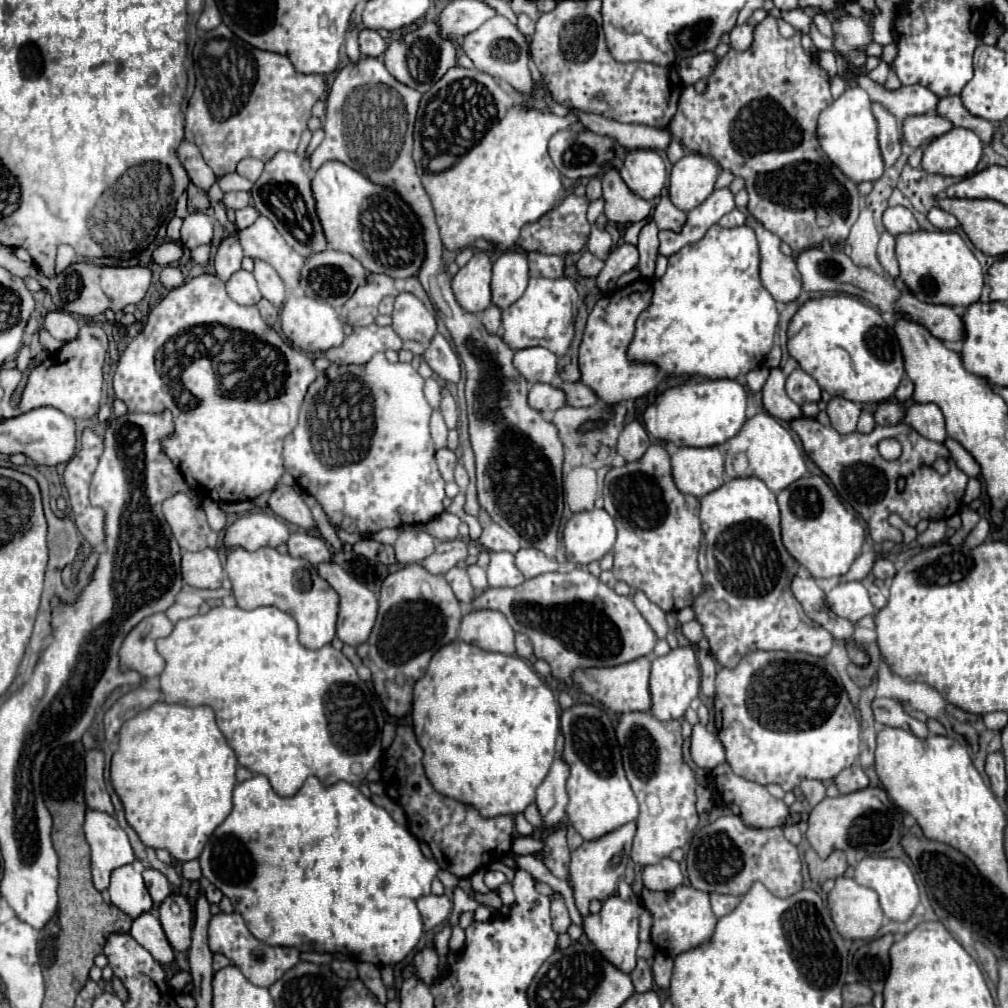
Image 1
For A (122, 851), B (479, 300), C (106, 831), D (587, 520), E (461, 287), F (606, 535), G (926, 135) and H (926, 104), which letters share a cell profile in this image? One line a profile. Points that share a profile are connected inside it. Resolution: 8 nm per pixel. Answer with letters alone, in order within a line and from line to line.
A C
B E
D F
G
H

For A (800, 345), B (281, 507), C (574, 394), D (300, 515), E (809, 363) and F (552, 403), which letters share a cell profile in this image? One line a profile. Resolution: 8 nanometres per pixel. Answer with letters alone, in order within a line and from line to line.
A E
B D
C
F

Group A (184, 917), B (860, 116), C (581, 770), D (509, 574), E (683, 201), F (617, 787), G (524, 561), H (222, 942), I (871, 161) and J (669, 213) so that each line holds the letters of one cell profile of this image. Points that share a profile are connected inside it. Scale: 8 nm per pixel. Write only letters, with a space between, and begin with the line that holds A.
A
B I
C F
D
E
G
H
J

